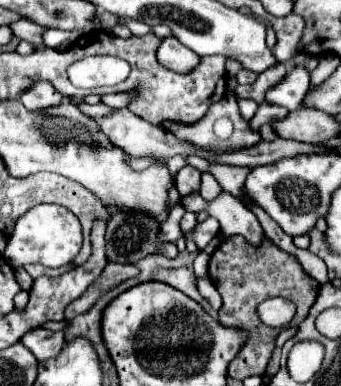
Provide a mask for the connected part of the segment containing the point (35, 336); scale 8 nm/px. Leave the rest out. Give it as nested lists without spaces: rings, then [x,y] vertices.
[[[46,329],[28,331],[22,337],[22,345],[28,351],[32,351],[32,355],[38,361],[46,361],[46,359],[52,359],[54,355],[58,355],[58,351],[64,347],[64,333],[62,331],[46,331]]]

